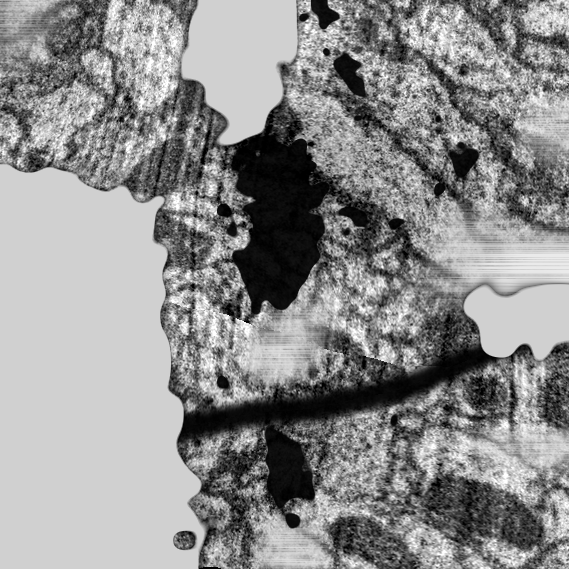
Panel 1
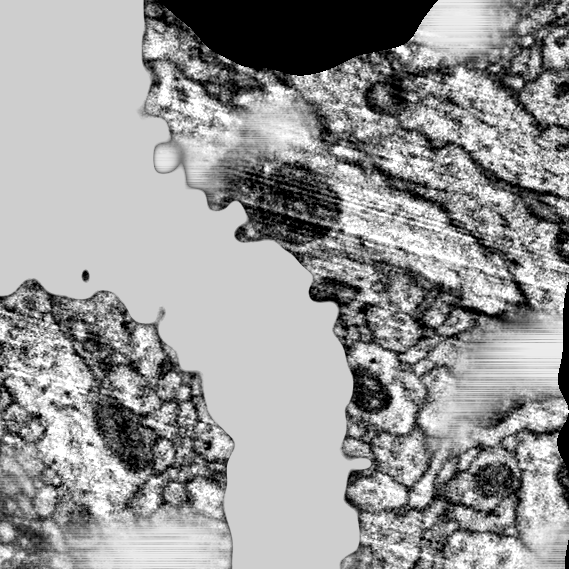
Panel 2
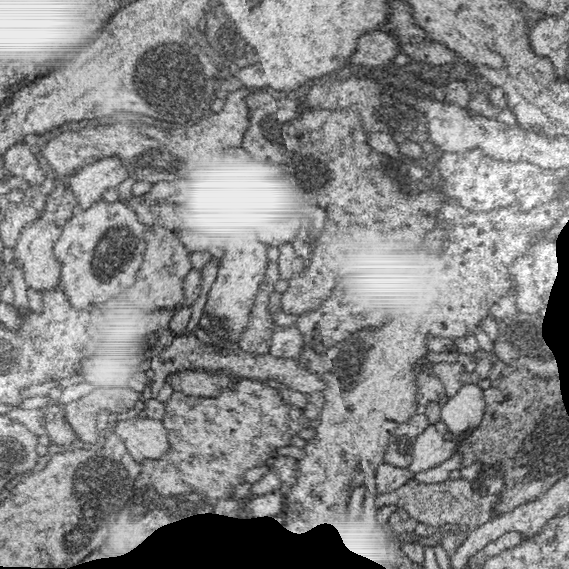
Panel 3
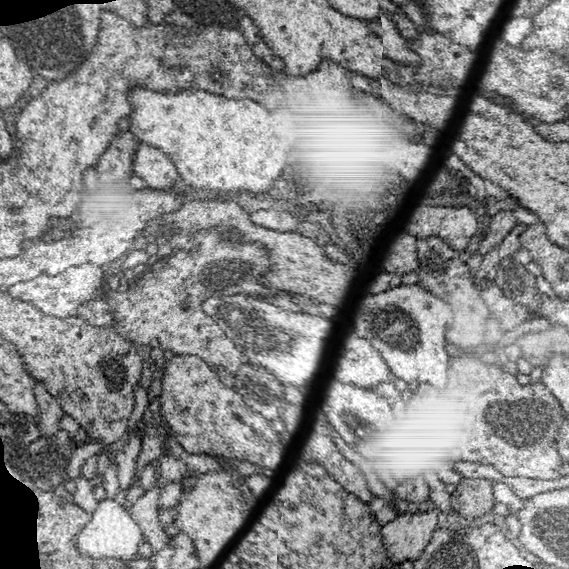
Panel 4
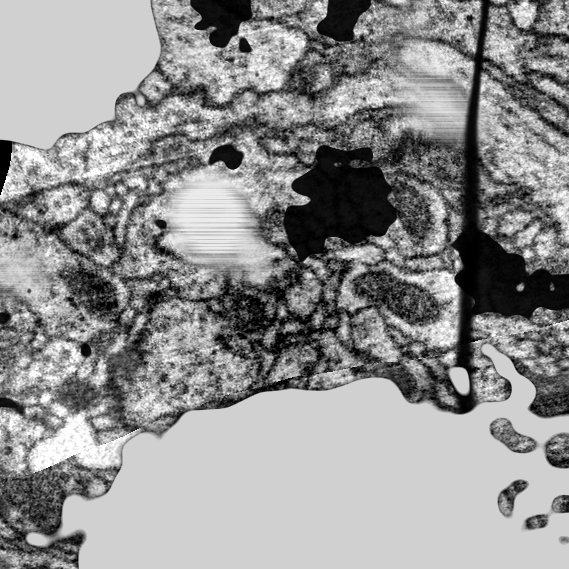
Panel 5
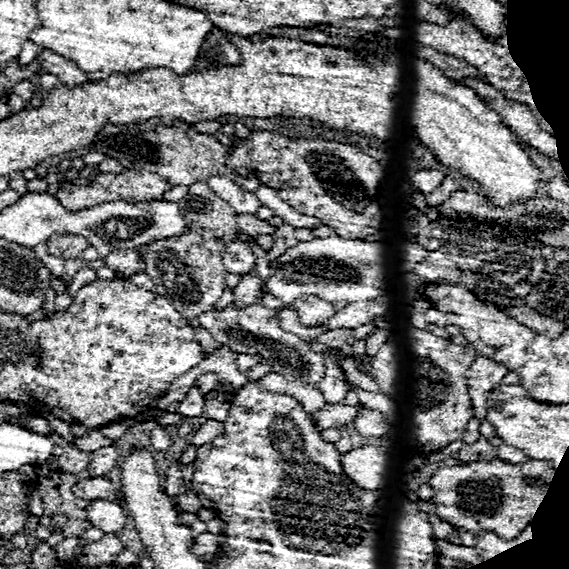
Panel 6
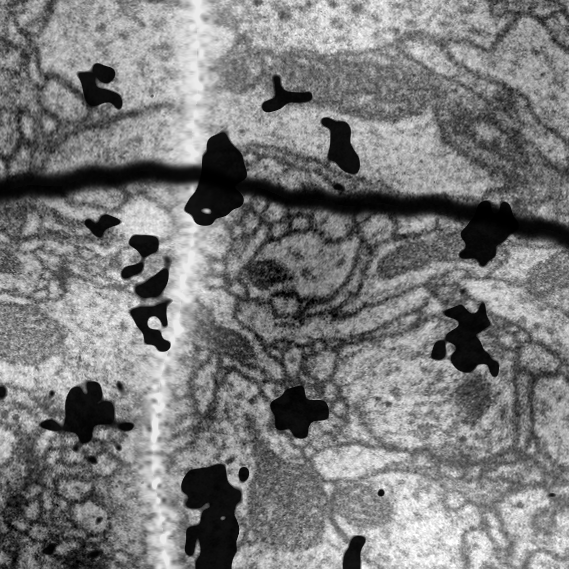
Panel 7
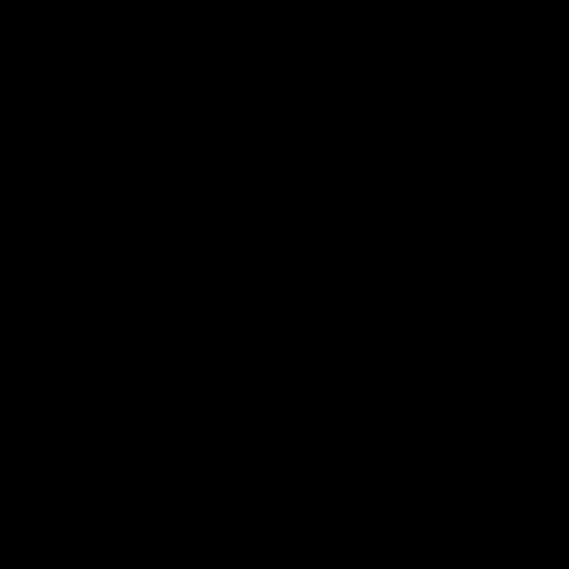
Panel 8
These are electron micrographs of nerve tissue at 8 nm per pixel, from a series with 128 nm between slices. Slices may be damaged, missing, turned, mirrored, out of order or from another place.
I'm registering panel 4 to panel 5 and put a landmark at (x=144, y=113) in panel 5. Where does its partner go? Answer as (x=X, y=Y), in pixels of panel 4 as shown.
(x=150, y=199)

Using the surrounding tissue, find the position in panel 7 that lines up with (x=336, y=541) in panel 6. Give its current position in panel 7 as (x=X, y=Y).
(x=304, y=538)

